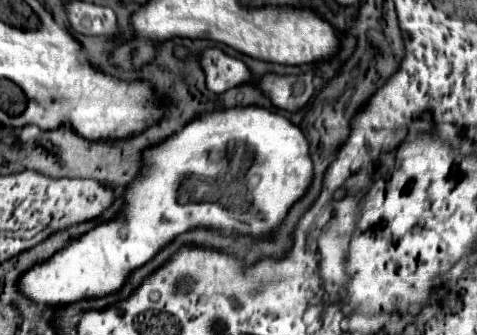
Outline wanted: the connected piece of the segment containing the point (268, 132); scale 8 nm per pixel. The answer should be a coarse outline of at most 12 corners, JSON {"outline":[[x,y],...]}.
{"outline":[[262,106],[142,152],[120,216],[28,268],[20,296],[116,292],[192,226],[270,232],[312,180]]}

